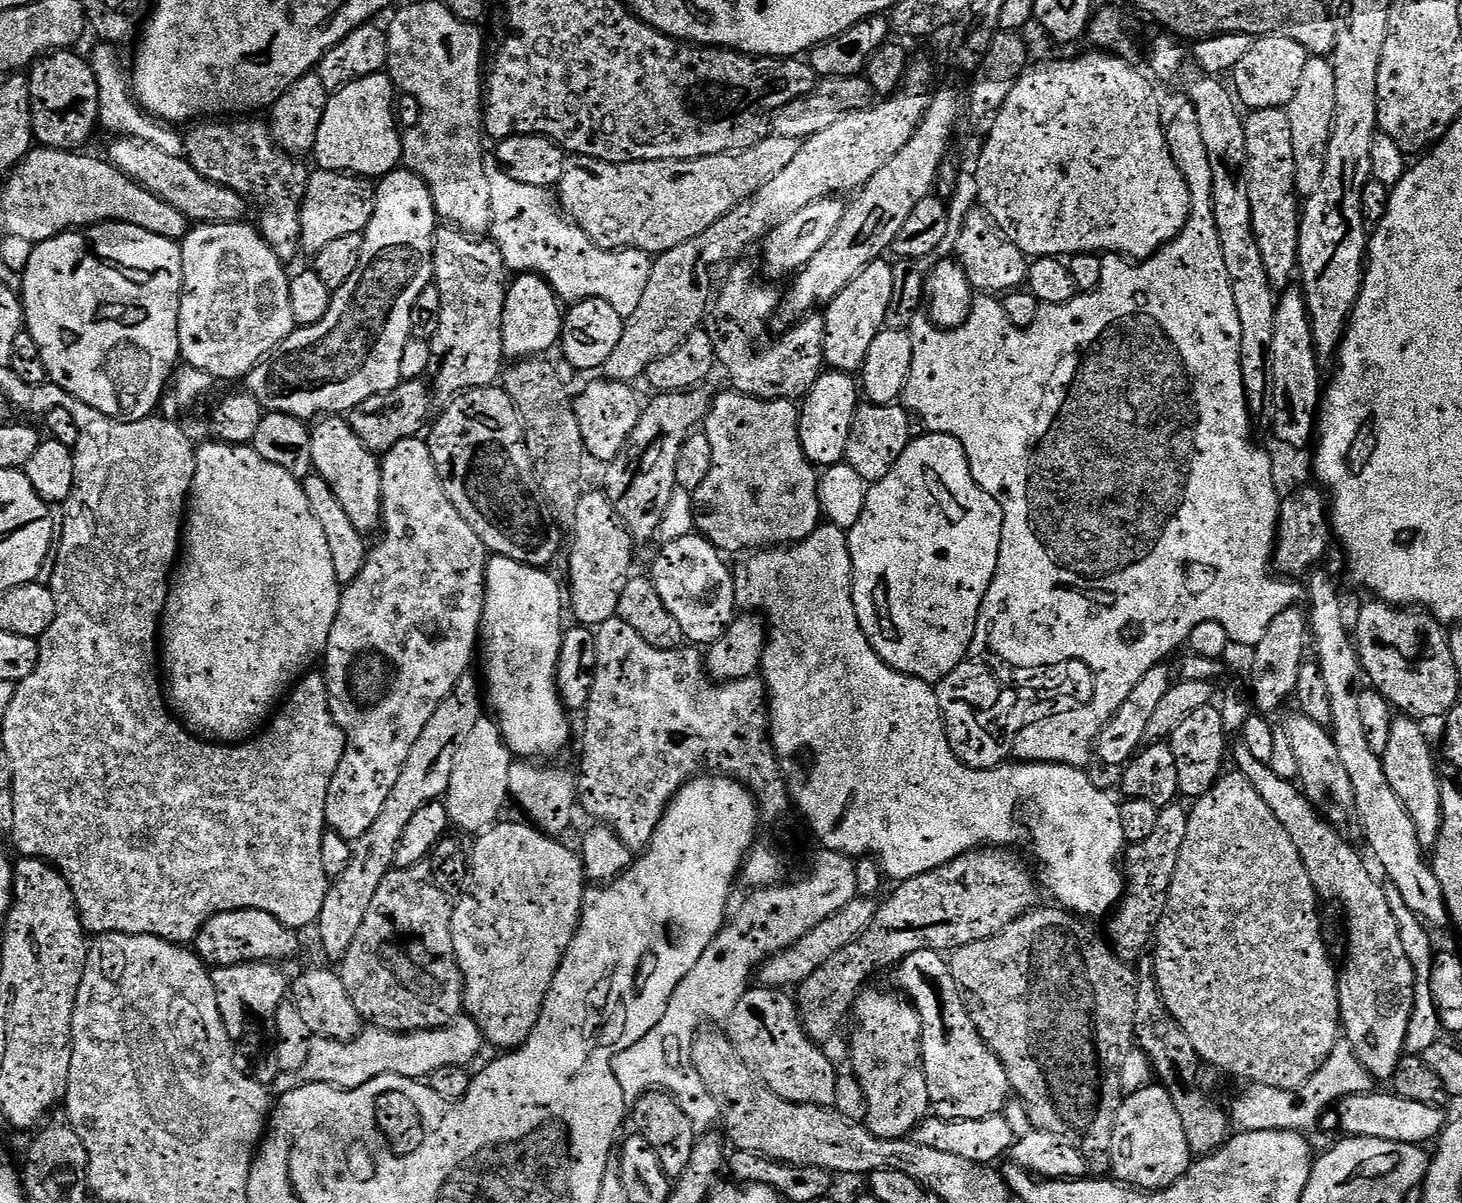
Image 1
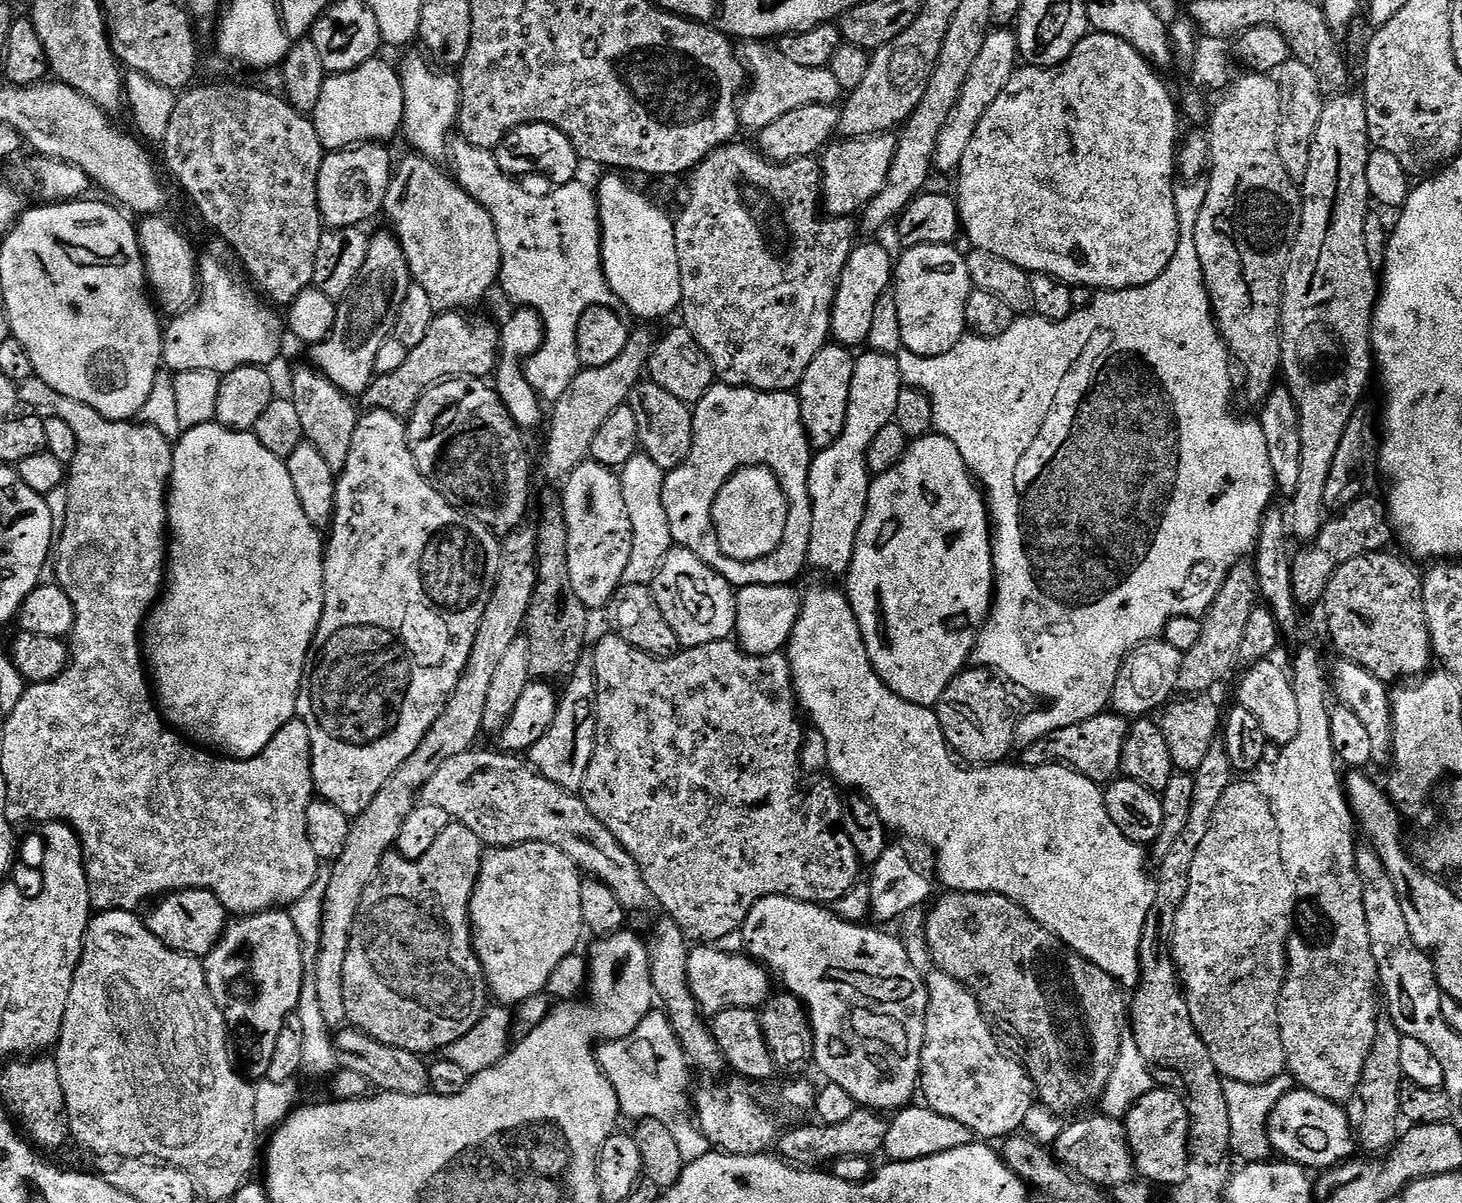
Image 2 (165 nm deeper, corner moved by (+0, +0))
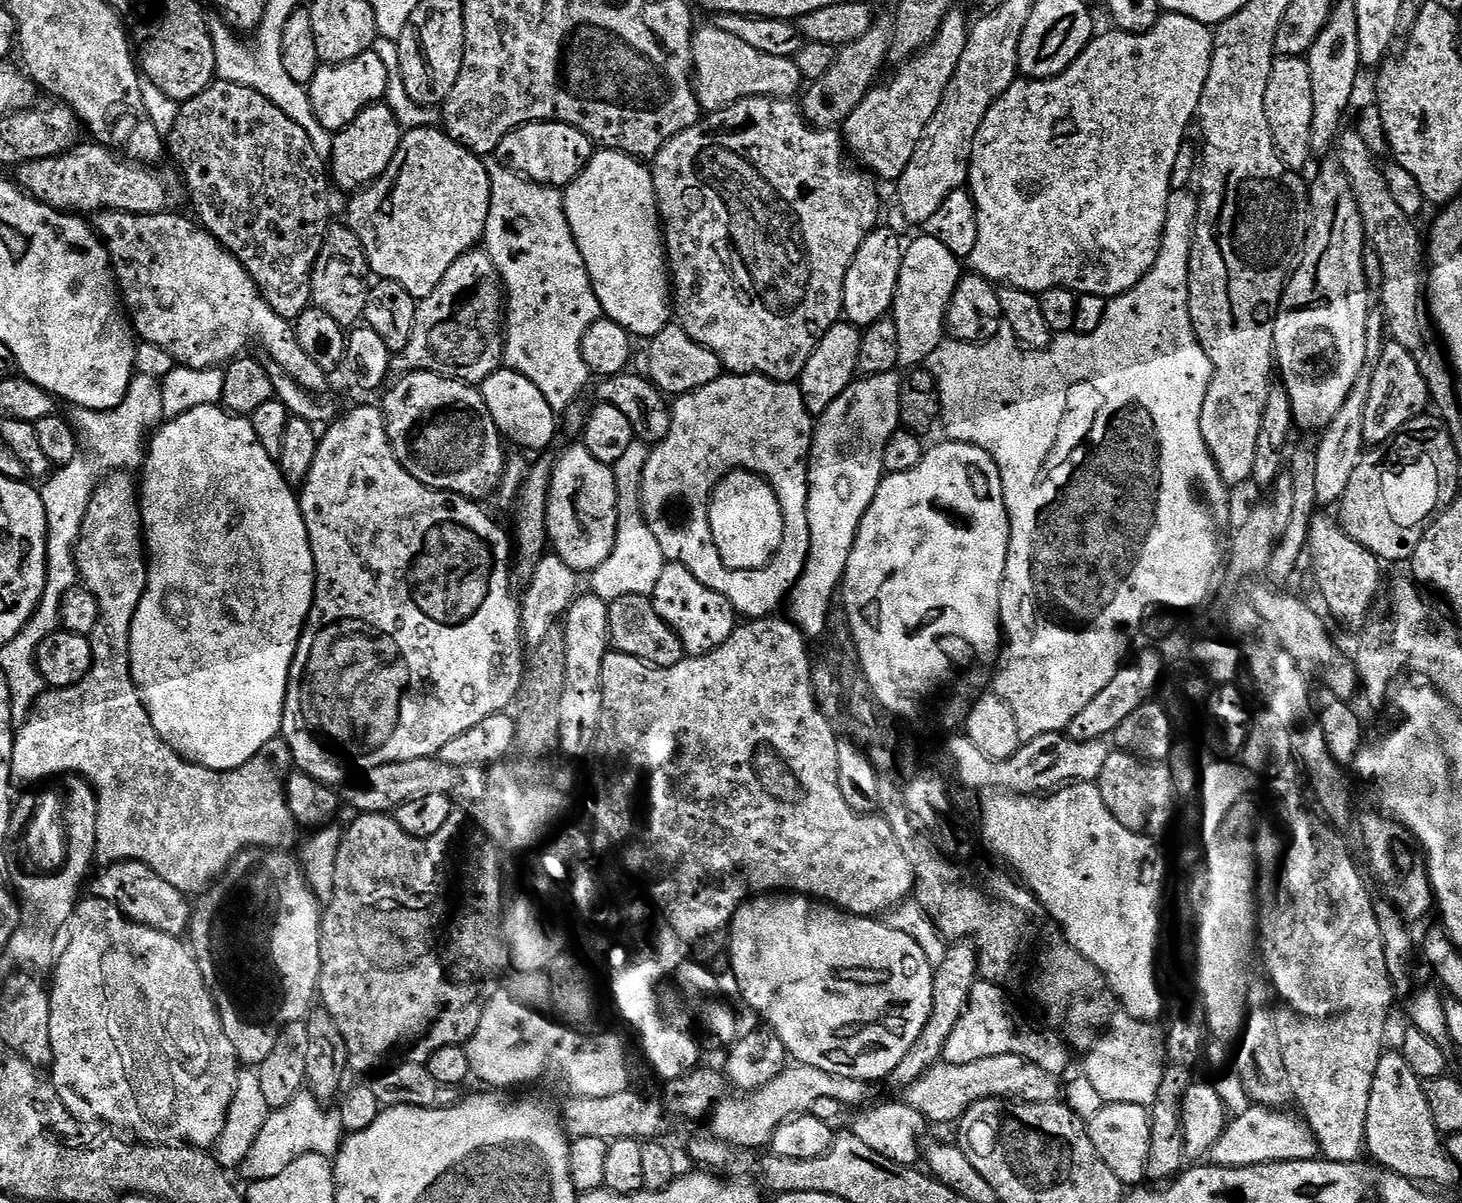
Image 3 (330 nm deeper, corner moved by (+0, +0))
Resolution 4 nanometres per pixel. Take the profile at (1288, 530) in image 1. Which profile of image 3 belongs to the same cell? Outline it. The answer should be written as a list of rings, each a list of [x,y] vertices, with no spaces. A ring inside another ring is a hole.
[[[1385,342],[1376,356],[1376,365],[1370,368],[1370,388],[1362,410],[1363,443],[1375,446],[1389,440],[1405,422],[1421,415],[1429,407],[1426,378],[1418,370],[1418,362],[1408,355],[1401,344]]]

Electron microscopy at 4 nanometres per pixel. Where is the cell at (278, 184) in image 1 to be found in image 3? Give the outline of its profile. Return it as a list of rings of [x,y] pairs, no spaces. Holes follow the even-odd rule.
[[[217,79],[209,88],[202,90],[202,94],[183,101],[179,105],[177,121],[174,122],[173,129],[166,137],[166,152],[169,157],[173,156],[176,159],[176,164],[180,167],[181,174],[184,175],[184,184],[188,187],[189,194],[192,195],[193,206],[196,207],[195,219],[252,275],[256,289],[274,310],[274,314],[278,314],[289,322],[296,321],[304,309],[309,307],[312,299],[312,267],[322,250],[324,235],[328,233],[330,227],[328,200],[324,197],[328,188],[330,189],[329,181],[326,179],[326,164],[325,161],[318,158],[314,146],[310,146],[310,138],[306,138],[306,130],[302,130],[302,126],[298,126],[298,122],[290,122],[290,118],[286,118],[286,114],[282,114],[282,110],[278,110],[278,106],[274,106],[274,102],[262,98],[262,94],[258,94],[246,86],[238,86],[234,82]]]

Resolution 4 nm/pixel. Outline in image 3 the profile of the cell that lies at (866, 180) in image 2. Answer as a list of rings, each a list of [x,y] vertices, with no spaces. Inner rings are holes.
[[[960,6],[953,7],[946,14],[940,33],[915,56],[903,61],[885,84],[877,83],[866,98],[854,106],[850,118],[843,122],[842,139],[851,159],[853,156],[860,160],[861,169],[881,181],[899,181],[906,166],[910,166],[910,158],[914,158],[914,150],[918,150],[918,142],[922,142],[926,126],[930,126],[930,118],[934,118],[938,106],[942,106],[942,94],[946,94],[946,86],[950,86],[950,78],[954,78],[954,70],[958,70],[969,31],[970,20],[964,17]]]

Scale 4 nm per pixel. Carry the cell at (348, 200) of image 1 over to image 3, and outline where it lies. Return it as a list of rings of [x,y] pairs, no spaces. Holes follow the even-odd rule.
[[[384,102],[371,104],[369,108],[362,110],[362,114],[358,114],[358,118],[354,118],[354,122],[350,122],[340,132],[333,135],[330,180],[335,187],[337,184],[342,191],[348,192],[347,194],[355,194],[367,188],[369,184],[373,184],[380,179],[386,166],[390,166],[390,162],[394,162],[394,154],[398,150],[402,135],[402,120],[399,115],[396,117],[386,105],[387,103]]]

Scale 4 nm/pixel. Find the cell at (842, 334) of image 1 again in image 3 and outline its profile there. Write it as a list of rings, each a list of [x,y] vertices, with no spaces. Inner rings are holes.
[[[883,226],[873,228],[871,234],[862,242],[862,246],[858,246],[858,254],[854,254],[850,262],[850,270],[844,283],[842,316],[847,323],[863,330],[891,313],[903,254],[902,241]]]

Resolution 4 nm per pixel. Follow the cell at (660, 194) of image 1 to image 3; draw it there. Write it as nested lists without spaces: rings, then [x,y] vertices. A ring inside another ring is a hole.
[[[873,26],[862,35],[862,38],[841,47],[830,70],[826,70],[822,78],[807,85],[803,93],[804,100],[802,99],[804,119],[814,128],[839,129],[844,120],[850,118],[854,106],[858,106],[858,102],[862,102],[862,98],[866,98],[866,94],[877,83],[876,75],[883,70],[884,59],[887,61],[889,56],[890,32],[887,27],[884,29]]]

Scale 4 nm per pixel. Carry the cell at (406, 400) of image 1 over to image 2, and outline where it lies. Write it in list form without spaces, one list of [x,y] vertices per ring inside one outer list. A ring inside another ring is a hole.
[[[444,310],[433,318],[418,346],[407,349],[408,357],[393,373],[382,373],[362,393],[364,408],[386,410],[407,417],[428,388],[449,378],[488,378],[495,373],[500,346],[497,325],[476,316],[471,320],[460,310]]]

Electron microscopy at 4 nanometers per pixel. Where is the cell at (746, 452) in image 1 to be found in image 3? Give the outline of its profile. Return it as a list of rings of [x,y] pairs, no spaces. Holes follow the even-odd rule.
[[[721,374],[717,380],[710,382],[710,386],[702,386],[697,392],[687,392],[685,396],[677,396],[671,401],[672,421],[670,428],[659,444],[655,445],[648,453],[648,461],[645,464],[644,472],[641,474],[640,482],[640,502],[641,510],[644,512],[645,522],[649,524],[655,541],[661,546],[662,554],[665,561],[681,564],[686,566],[686,570],[690,570],[690,574],[694,574],[694,578],[698,578],[698,582],[702,582],[702,586],[710,586],[710,590],[714,590],[718,594],[722,594],[722,598],[726,598],[732,603],[733,610],[741,617],[748,620],[763,620],[771,617],[776,607],[785,603],[786,597],[791,592],[793,586],[800,577],[801,570],[804,569],[804,562],[808,557],[810,548],[810,518],[808,517],[808,455],[812,452],[812,437],[814,435],[814,416],[808,411],[806,402],[802,398],[799,387],[795,383],[785,382],[783,380],[767,380],[764,376],[738,376],[735,374]],[[733,469],[744,469],[761,476],[765,482],[773,488],[774,494],[777,495],[778,502],[781,504],[782,514],[785,520],[785,532],[782,538],[781,546],[772,556],[768,564],[760,569],[754,570],[732,570],[727,569],[722,564],[722,558],[719,557],[718,547],[715,545],[714,538],[711,536],[711,530],[708,524],[706,509],[711,502],[712,492],[716,488],[716,484],[728,472]]]

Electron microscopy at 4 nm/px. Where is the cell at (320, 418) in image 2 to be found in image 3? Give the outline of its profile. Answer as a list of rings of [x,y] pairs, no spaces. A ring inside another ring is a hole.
[[[101,212],[94,220],[96,231],[108,246],[122,304],[130,317],[135,335],[143,343],[166,350],[168,357],[177,365],[190,368],[227,365],[237,359],[247,349],[244,347],[253,340],[268,351],[267,359],[283,368],[298,386],[313,393],[327,393],[329,373],[324,372],[322,366],[315,364],[312,359],[306,358],[289,321],[274,314],[274,310],[256,289],[252,275],[195,219],[187,220],[184,216],[172,215],[135,216],[129,212]]]

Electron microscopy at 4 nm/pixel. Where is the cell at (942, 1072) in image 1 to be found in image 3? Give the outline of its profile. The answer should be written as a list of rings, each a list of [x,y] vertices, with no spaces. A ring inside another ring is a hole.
[[[977,979],[970,990],[968,1004],[964,1007],[962,1018],[958,1018],[958,1026],[950,1034],[950,1042],[946,1042],[943,1059],[950,1064],[978,1062],[978,1058],[990,1058],[994,1054],[1018,1054],[1034,1066],[1046,1070],[1046,1074],[1063,1077],[1068,1068],[1070,1049],[1064,1043],[1063,1036],[1055,1031],[1031,1032],[1028,1028],[1020,1028],[1014,1013],[1008,1009],[1009,997],[1003,988],[991,984],[988,980]]]

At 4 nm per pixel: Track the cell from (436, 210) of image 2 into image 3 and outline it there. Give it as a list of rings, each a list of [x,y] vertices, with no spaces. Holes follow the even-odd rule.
[[[436,126],[409,128],[400,137],[394,162],[386,166],[380,179],[355,193],[348,204],[347,228],[362,242],[373,277],[398,282],[419,302],[434,294],[438,282],[467,252],[483,241],[490,210],[490,174],[488,164],[475,152],[466,150]]]

